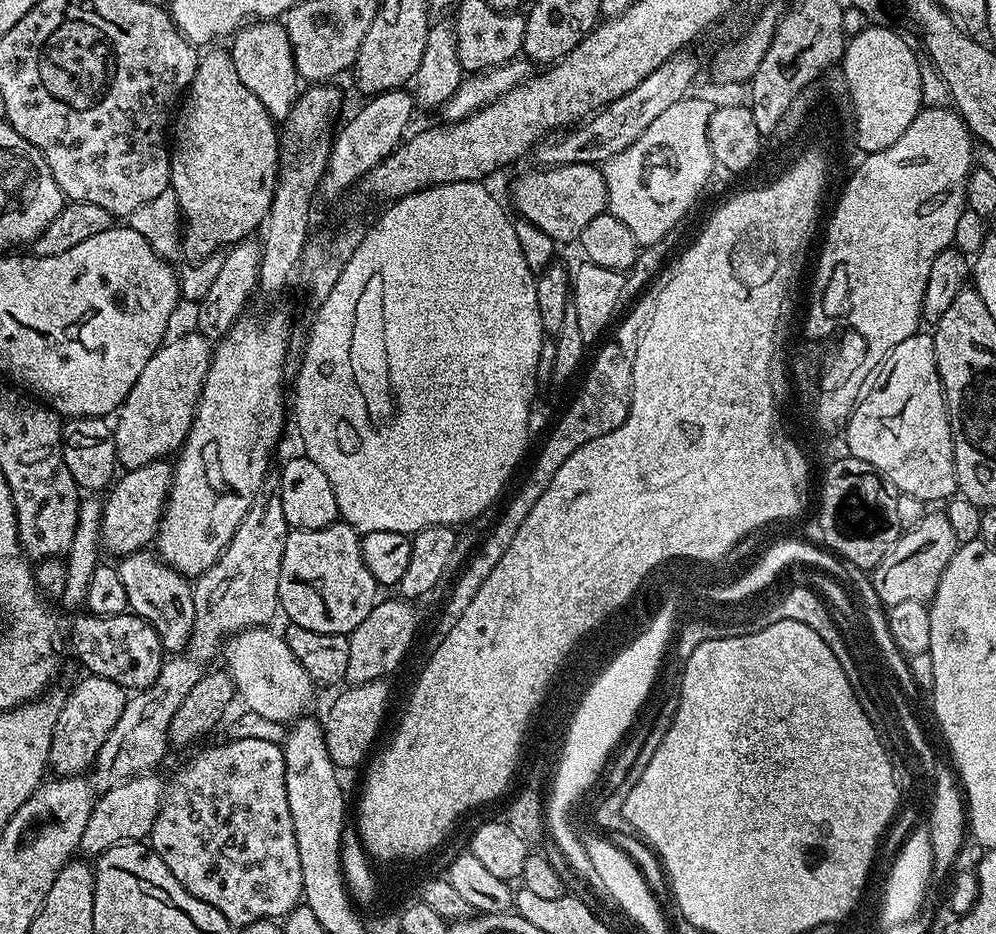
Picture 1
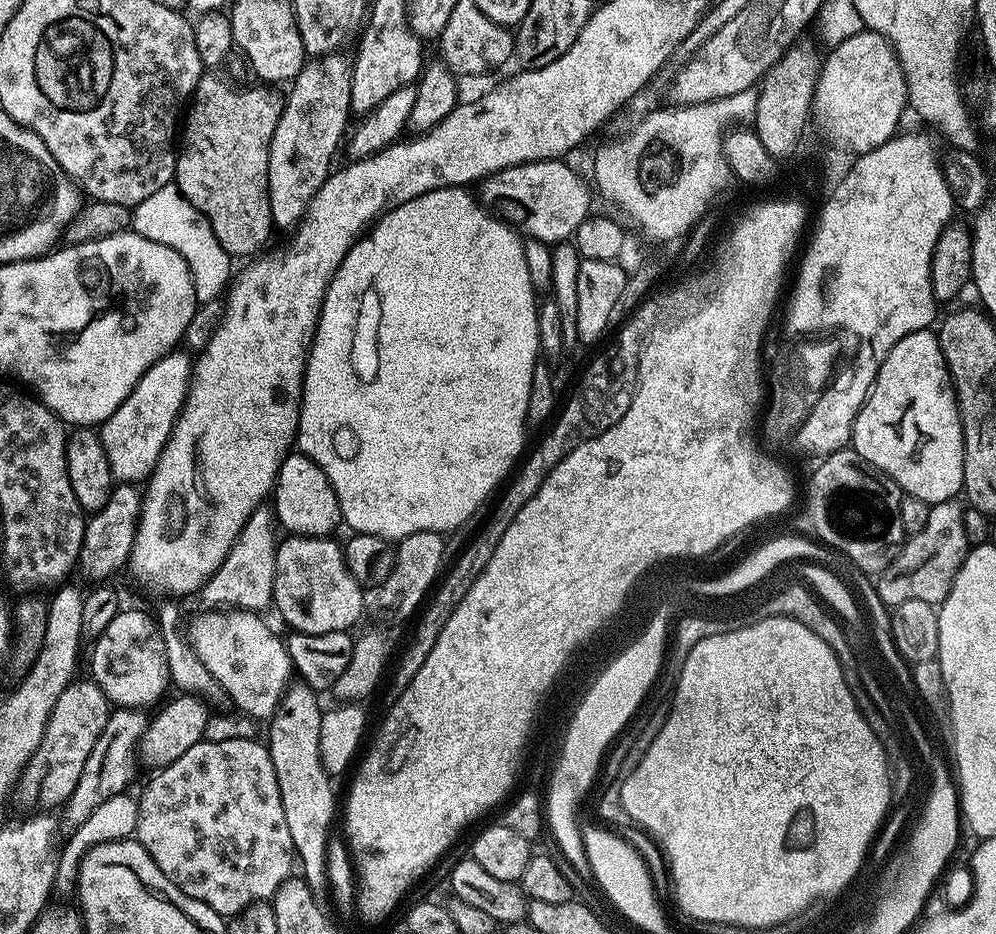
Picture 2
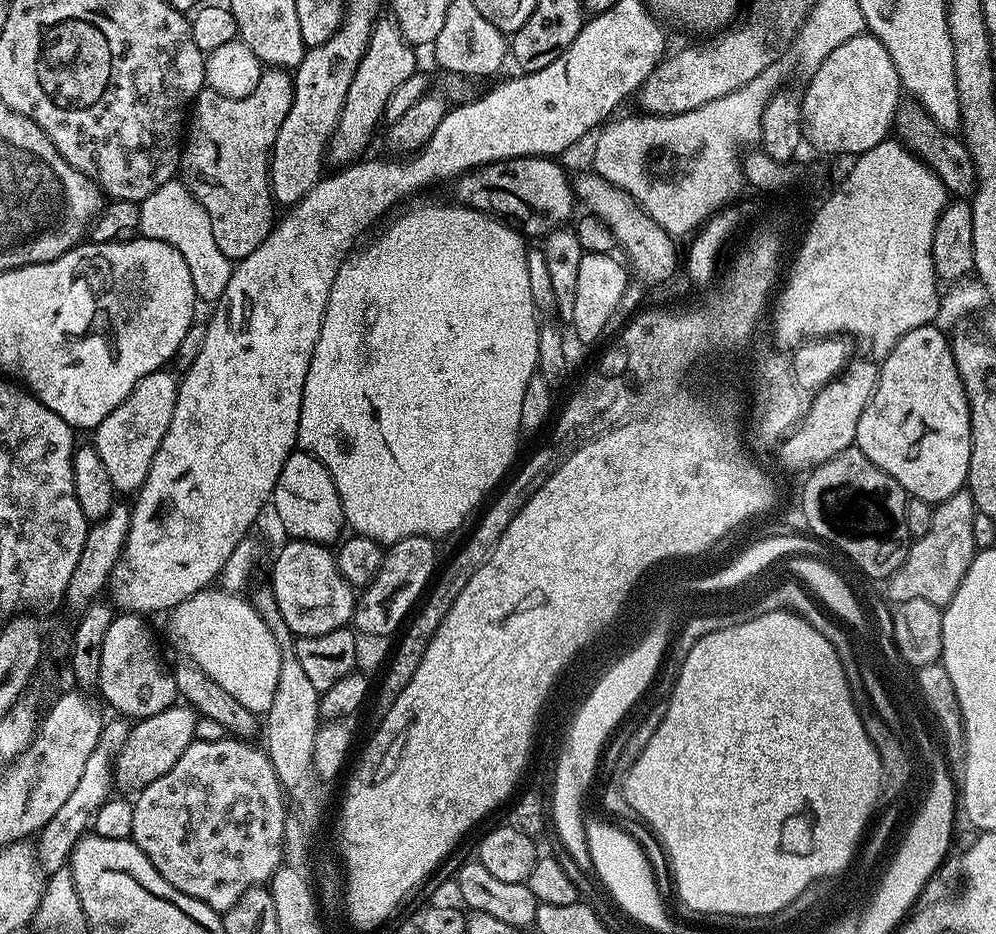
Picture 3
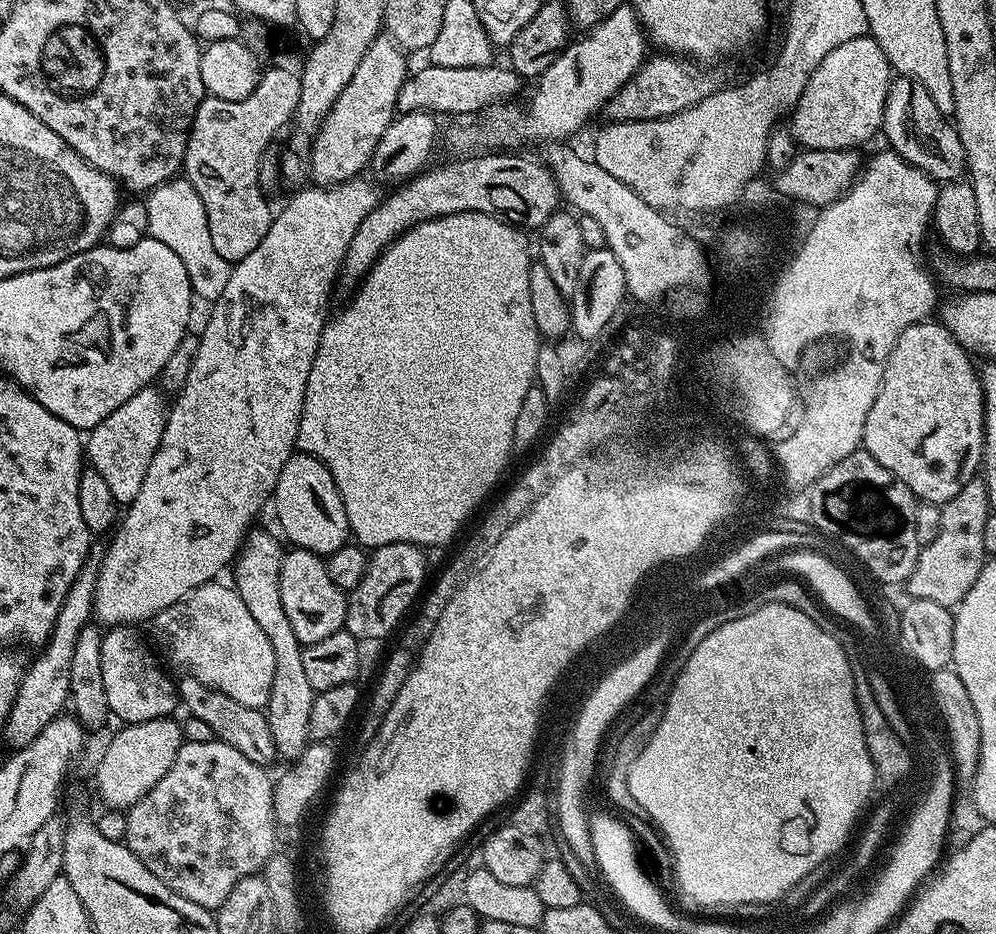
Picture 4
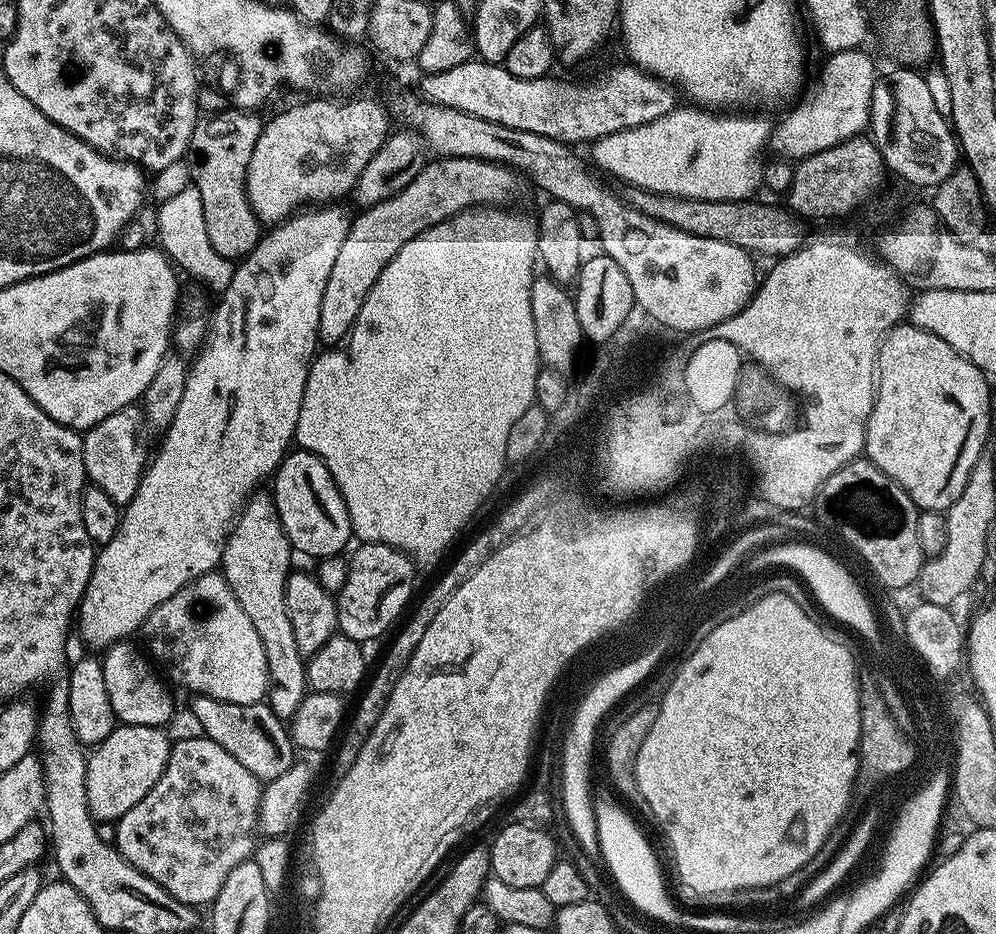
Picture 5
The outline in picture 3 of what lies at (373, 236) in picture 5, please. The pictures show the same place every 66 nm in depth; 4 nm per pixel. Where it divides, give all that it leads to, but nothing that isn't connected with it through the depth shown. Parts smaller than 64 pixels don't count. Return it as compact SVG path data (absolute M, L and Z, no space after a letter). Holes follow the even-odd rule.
M520 156L516 160L499 160L496 164L488 164L459 177L459 199L469 208L477 208L480 212L489 213L505 224L516 229L525 237L539 236L544 238L549 233L563 229L568 219L573 219L572 211L578 208L578 197L574 191L573 181L568 180L564 168L555 159L547 156Z

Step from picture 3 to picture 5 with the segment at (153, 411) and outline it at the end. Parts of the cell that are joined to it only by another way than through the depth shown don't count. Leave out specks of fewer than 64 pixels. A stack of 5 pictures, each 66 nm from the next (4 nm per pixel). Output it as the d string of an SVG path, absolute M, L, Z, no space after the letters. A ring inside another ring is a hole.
M129 406L110 414L110 418L102 418L102 422L87 429L82 436L85 477L90 481L91 487L100 488L102 494L114 498L114 502L121 506L132 501L144 476L146 455L144 456L144 444L140 441L140 427L145 427L145 424L141 409Z

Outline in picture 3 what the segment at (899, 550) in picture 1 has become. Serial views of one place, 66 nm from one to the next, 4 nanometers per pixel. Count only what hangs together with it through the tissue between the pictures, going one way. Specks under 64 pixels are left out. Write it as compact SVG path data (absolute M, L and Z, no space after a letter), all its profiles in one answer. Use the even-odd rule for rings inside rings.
M966 490L955 492L933 507L930 530L911 541L903 566L887 577L887 599L892 599L893 605L910 602L914 598L922 598L937 606L946 606L951 602L978 551L972 516L974 517L972 495Z

